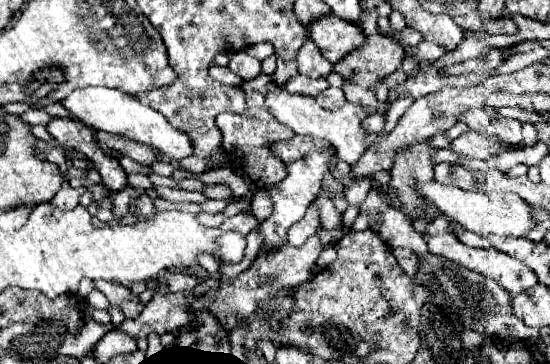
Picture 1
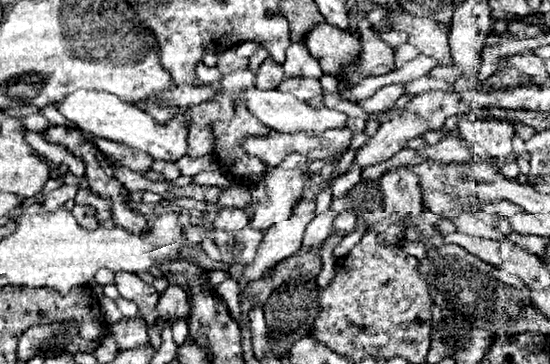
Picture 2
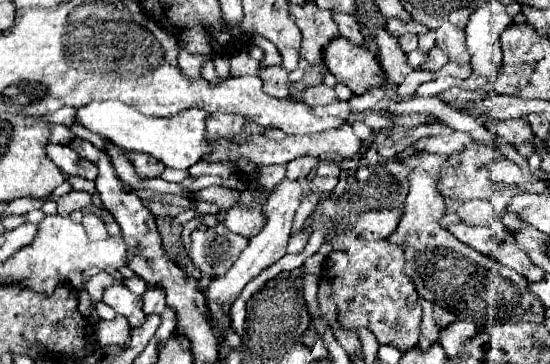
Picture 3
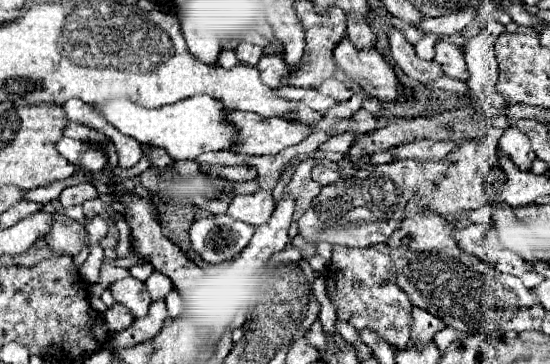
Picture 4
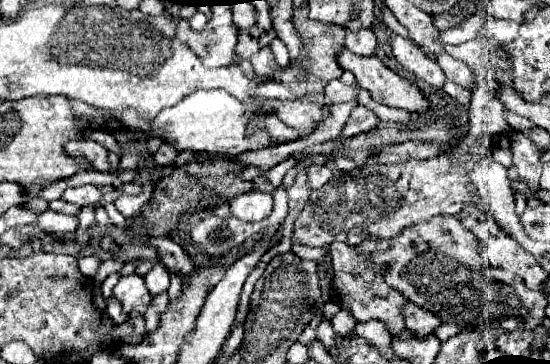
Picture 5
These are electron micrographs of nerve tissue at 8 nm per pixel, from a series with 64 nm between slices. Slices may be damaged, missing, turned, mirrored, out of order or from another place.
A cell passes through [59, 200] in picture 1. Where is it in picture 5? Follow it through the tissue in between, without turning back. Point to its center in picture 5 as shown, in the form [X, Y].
[83, 195]

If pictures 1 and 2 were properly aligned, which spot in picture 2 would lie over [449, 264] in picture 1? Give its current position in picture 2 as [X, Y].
[462, 263]

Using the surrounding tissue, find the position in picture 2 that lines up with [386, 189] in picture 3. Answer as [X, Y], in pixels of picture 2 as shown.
[369, 198]

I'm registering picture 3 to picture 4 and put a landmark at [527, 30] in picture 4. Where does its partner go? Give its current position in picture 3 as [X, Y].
[531, 22]

